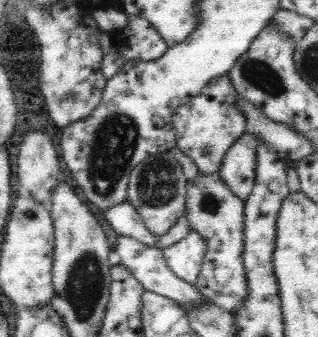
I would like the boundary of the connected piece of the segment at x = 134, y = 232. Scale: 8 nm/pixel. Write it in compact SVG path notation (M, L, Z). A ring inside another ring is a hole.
M128 201L109 206L102 215L119 236L135 239L153 248L159 241L159 237L145 227L141 216Z

